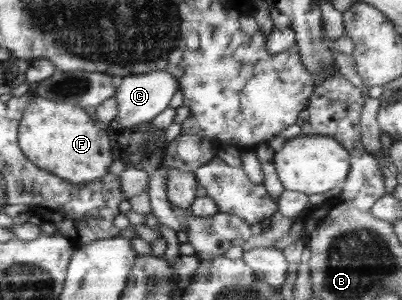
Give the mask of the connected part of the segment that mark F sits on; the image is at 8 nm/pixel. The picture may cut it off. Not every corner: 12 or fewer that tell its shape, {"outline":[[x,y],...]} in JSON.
{"outline":[[33,96],[21,149],[37,167],[86,184],[113,163],[85,108]]}

